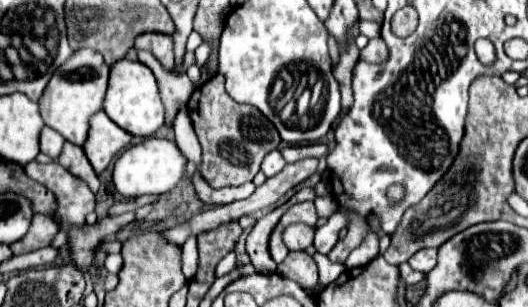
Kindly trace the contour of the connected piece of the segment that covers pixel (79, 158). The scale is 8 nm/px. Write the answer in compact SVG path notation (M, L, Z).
M66 143L66 145L64 145L64 153L60 153L58 161L60 161L60 165L64 165L72 175L84 179L84 181L88 183L88 187L92 189L92 193L96 193L96 191L100 189L100 179L98 179L98 175L94 173L94 169L92 169L92 165L90 165L90 161L88 161L88 157L86 157L86 153L84 153L82 147L78 147L78 145L74 145L74 143Z

